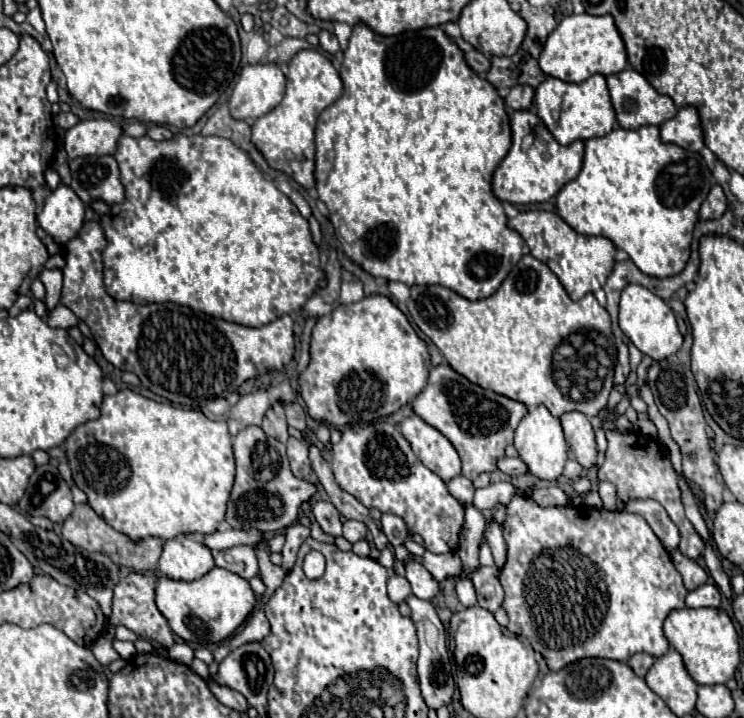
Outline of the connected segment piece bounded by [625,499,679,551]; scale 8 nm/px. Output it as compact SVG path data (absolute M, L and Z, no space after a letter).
M653 499L629 501L629 503L625 503L625 511L641 515L649 523L653 533L661 539L661 543L665 545L667 551L677 549L677 545L679 545L679 531L671 523L671 519L667 517L665 509L657 501L653 501Z

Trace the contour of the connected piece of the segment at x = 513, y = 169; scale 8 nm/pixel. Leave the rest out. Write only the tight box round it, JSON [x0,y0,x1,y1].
[491,111,583,205]

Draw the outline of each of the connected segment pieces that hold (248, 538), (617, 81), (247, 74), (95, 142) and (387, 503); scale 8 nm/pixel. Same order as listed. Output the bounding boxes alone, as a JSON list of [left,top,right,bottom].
[[203,529,261,551],[607,67,677,129],[229,63,285,119],[65,119,121,159],[331,419,465,553]]

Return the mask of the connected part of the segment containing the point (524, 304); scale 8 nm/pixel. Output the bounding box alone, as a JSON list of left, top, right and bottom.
[407,255,617,417]

